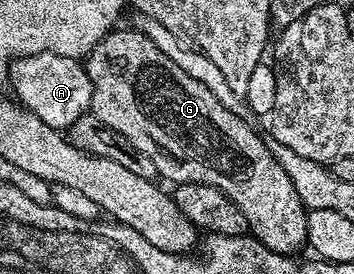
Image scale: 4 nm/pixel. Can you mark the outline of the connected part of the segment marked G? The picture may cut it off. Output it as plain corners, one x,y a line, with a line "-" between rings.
115,28
105,34
85,55
84,65
92,80
92,104
90,113
100,120
112,132
124,136
152,164
156,164
159,175
167,178
170,184
180,182
203,182
215,186
229,196
244,212
244,220
248,220
248,231
264,248
277,254
297,255
301,246
307,245
308,236
307,209
296,194
288,172
280,168
273,149
245,122
242,114
233,114
220,100
204,86
179,68
176,60
168,60
148,36
144,36
133,28

